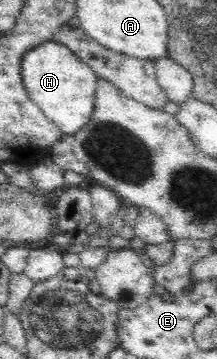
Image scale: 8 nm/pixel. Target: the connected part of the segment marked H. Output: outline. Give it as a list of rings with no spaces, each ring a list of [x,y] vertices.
[[[46,41],[24,54],[21,62],[23,86],[31,101],[54,122],[64,136],[71,137],[92,116],[98,78],[68,47]]]

